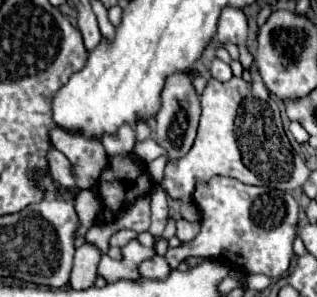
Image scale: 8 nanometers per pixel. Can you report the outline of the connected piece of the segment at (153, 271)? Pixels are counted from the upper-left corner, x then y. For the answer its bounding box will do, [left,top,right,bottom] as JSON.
[139,256,173,280]

